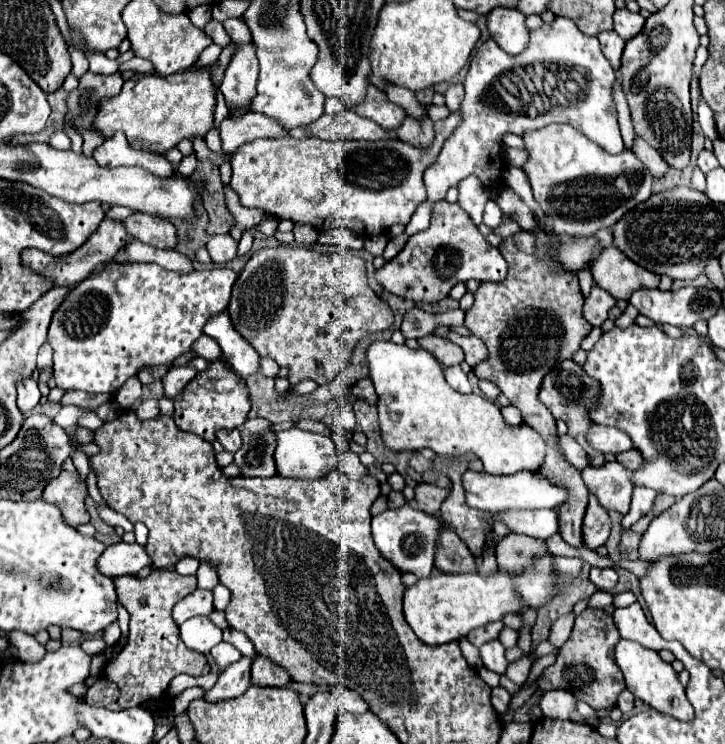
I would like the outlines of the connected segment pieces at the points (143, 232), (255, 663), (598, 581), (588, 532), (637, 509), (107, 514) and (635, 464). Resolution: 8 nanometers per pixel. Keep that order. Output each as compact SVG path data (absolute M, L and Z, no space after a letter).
M137 212L123 220L127 232L145 244L151 244L161 250L169 250L177 244L175 226L169 220L159 220L159 216Z
M255 654L251 658L251 682L257 686L277 686L279 688L291 682L291 678L287 672L283 672L281 666L267 660L267 656Z
M591 568L589 580L591 580L599 590L611 590L611 588L617 584L617 572L615 572L615 570Z
M589 496L589 506L583 518L583 544L585 548L597 550L599 546L603 546L609 538L609 514L605 508L599 506L599 502L595 500L595 496Z
M635 488L633 492L633 502L631 502L631 510L623 516L621 520L621 526L627 530L631 528L643 514L647 514L653 506L653 500L655 500L657 492L651 490L651 488Z
M97 504L97 512L99 512L99 516L101 516L101 520L105 522L105 524L109 524L109 526L113 526L113 528L117 528L117 526L121 526L123 530L131 530L131 522L123 516L123 514L119 514L119 512L115 512L115 510L111 510L109 506L103 506L103 504Z
M635 448L627 450L627 452L621 452L621 454L615 454L615 458L617 458L619 464L623 464L631 472L635 472L637 468L641 468L641 464L643 464L643 458L641 458L641 454Z

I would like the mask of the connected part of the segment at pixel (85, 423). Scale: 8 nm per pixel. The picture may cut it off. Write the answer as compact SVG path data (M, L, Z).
M83 412L83 414L79 416L77 424L83 426L83 428L89 428L89 430L97 430L97 428L103 424L103 420L101 420L97 414L93 414L93 412Z

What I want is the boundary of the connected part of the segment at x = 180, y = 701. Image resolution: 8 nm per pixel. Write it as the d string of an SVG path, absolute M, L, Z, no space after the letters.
M199 687L189 688L183 691L173 701L173 712L174 714L181 714L185 712L189 704L197 698L202 698L205 695L205 690Z

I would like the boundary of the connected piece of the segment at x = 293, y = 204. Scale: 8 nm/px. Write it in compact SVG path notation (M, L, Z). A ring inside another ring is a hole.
M451 112L445 120L435 122L435 142L431 148L421 150L411 144L405 144L397 138L387 140L341 140L327 142L319 138L267 138L253 140L237 148L231 158L233 178L231 188L239 194L239 200L245 208L265 210L279 220L291 220L295 224L309 224L317 230L331 228L349 228L361 236L377 236L387 232L393 224L409 224L415 208L425 200L423 172L429 164L435 162L437 154L443 148L443 142L459 126L459 112Z

